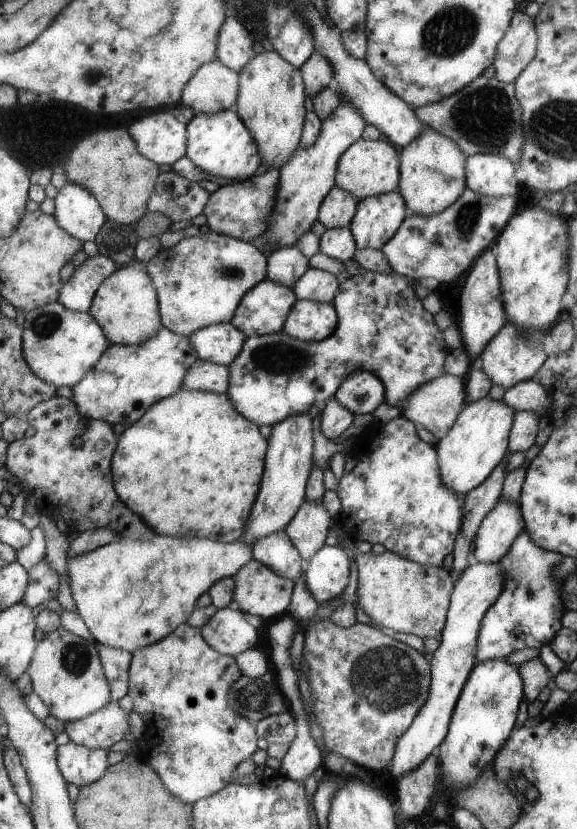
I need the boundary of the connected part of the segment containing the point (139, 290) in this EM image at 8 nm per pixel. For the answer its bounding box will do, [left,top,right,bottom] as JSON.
[90,265,162,346]

